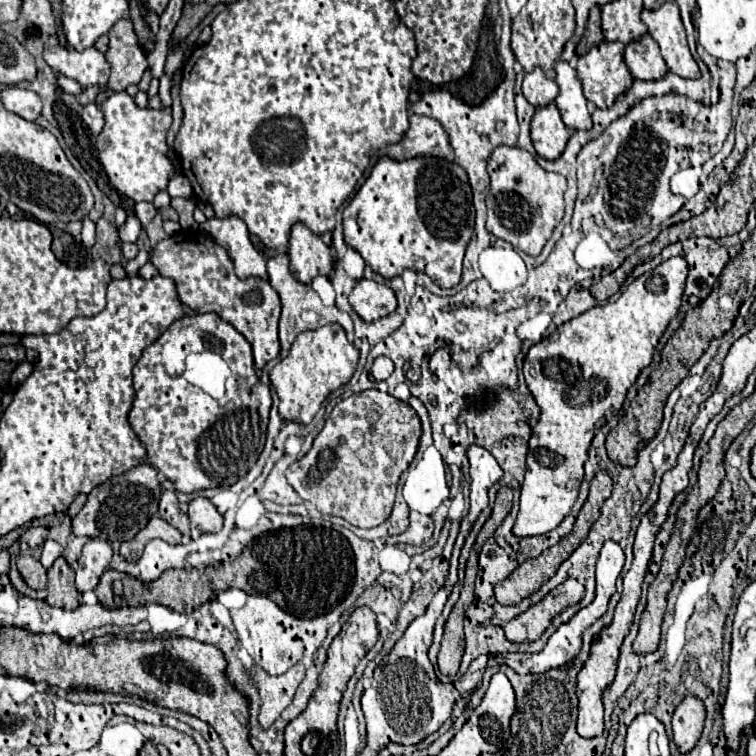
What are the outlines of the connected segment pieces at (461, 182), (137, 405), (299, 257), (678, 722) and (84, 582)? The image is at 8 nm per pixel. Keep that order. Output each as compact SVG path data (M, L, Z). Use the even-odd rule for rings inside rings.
M382 156L376 162L376 166L372 168L370 176L366 178L366 182L362 184L362 188L352 198L352 202L344 208L344 240L346 240L346 244L350 248L354 248L356 252L360 252L364 262L374 272L382 274L384 278L400 276L402 270L412 268L412 270L428 274L434 280L434 284L438 284L440 288L454 288L462 280L462 260L464 260L466 246L468 246L468 242L472 238L472 232L474 232L474 204L472 204L472 188L468 184L468 174L458 164L448 162L448 160L436 160L436 156L416 156L416 160L392 160L390 156Z
M216 314L176 320L144 350L132 374L136 398L128 422L148 450L148 462L172 480L178 492L234 484L256 464L266 442L272 398L270 388L256 376L250 342L234 326ZM188 354L216 354L216 398L192 382L174 382L174 376L188 368Z
M294 224L288 244L290 272L304 284L310 284L316 276L328 276L334 268L332 250L304 224Z
M684 696L684 700L676 706L672 716L674 744L678 750L690 752L698 742L704 726L704 702L698 696Z
M88 540L82 548L82 556L76 568L78 592L94 590L104 570L108 570L110 560L112 560L112 546L108 544L108 540Z

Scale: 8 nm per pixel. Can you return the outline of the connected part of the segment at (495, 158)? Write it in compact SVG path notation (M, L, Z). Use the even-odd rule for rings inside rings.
M518 146L494 148L488 160L490 192L486 196L488 220L486 228L492 236L510 242L514 248L524 250L530 256L538 256L550 238L552 230L564 216L562 194L566 190L564 176L546 172L534 156Z

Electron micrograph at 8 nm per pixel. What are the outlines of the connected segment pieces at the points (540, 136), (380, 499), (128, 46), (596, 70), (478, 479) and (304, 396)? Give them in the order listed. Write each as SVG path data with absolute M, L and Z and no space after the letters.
M554 102L536 108L532 118L532 142L540 158L554 160L562 154L572 130L560 120L560 112Z
M378 390L354 394L334 406L324 428L314 438L310 452L288 466L286 480L304 502L310 502L322 514L340 516L358 528L374 528L382 524L392 512L400 474L408 468L416 454L420 434L420 418L406 402Z
M120 20L108 36L110 48L106 52L106 58L112 66L112 74L106 88L96 96L96 106L100 100L104 100L104 96L108 96L108 92L122 92L126 86L138 84L144 70L148 68L146 52L138 46L138 38L132 30L130 20Z
M600 42L580 56L576 66L578 78L582 80L586 100L598 108L608 108L632 84L632 74L624 64L622 42Z
M472 444L466 456L470 460L470 478L472 478L470 484L472 512L468 512L460 524L474 524L482 508L488 506L488 488L502 476L502 468L494 460L494 456L486 448L480 448L478 444Z
M332 322L318 330L308 330L296 336L284 360L270 370L270 382L280 398L280 416L300 424L312 422L322 402L340 386L348 384L358 362L358 348L348 342L344 328Z

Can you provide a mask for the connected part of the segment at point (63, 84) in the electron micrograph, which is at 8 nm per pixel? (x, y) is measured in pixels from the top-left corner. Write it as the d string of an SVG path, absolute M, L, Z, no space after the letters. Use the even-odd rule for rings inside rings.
M58 76L58 78L56 78L56 84L58 84L64 92L68 92L68 94L72 94L72 96L78 96L78 94L84 92L84 88L80 88L80 84L76 84L76 80L66 78L66 76Z

